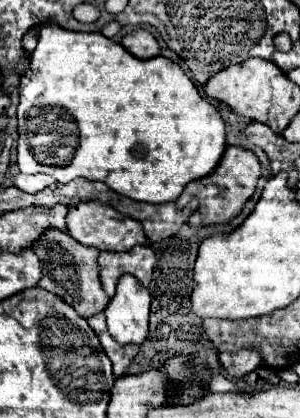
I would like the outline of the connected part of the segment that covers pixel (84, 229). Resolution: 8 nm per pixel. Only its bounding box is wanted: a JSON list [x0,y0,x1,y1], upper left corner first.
[67,202,149,252]

